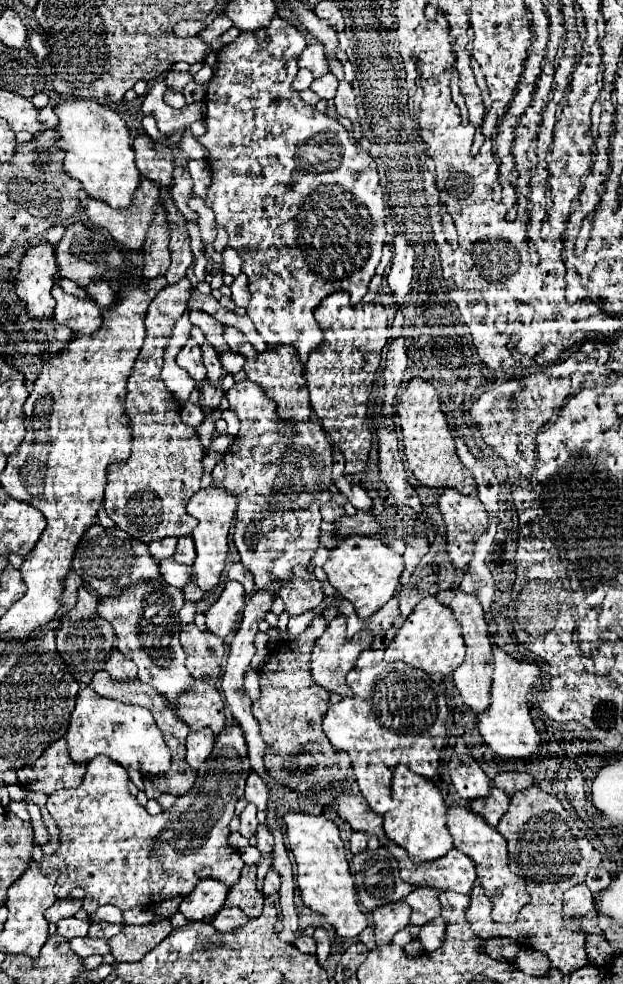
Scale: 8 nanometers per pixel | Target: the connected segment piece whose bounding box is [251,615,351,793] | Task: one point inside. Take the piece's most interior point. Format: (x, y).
(289, 712)

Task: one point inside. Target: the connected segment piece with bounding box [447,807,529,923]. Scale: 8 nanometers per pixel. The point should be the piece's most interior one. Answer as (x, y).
(486, 846)

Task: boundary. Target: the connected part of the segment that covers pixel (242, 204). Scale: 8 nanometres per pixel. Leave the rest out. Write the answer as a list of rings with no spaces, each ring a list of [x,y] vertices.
[[[275,17],[267,29],[249,31],[249,33],[243,31],[233,43],[225,45],[217,53],[215,75],[213,75],[211,83],[207,85],[207,93],[205,93],[207,133],[205,133],[205,137],[199,139],[207,145],[209,165],[211,165],[211,185],[207,189],[205,205],[215,213],[215,221],[221,227],[225,227],[225,231],[229,233],[229,245],[237,253],[241,253],[241,257],[243,257],[243,269],[241,271],[249,277],[251,301],[247,305],[247,315],[251,317],[251,321],[255,323],[255,329],[261,333],[261,337],[267,345],[273,345],[273,347],[279,345],[279,343],[293,345],[299,351],[301,363],[305,363],[309,351],[319,347],[321,341],[323,341],[323,331],[319,329],[317,321],[313,319],[313,311],[317,309],[321,299],[325,299],[327,295],[331,295],[335,291],[349,291],[351,295],[355,295],[355,301],[359,303],[369,289],[369,281],[375,275],[375,267],[379,265],[379,259],[381,259],[381,249],[387,243],[389,231],[393,229],[393,221],[387,215],[387,201],[383,201],[385,193],[381,189],[381,179],[379,179],[379,173],[377,173],[377,165],[371,159],[371,155],[367,151],[361,151],[351,141],[349,131],[337,119],[331,119],[329,115],[319,113],[315,107],[307,105],[291,85],[297,71],[299,71],[297,59],[299,59],[299,55],[303,53],[305,47],[307,47],[305,37],[289,21],[285,21],[281,17]]]

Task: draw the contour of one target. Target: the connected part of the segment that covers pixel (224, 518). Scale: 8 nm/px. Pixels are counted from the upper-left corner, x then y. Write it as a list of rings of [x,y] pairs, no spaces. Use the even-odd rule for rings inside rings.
[[[211,485],[207,489],[199,489],[199,493],[195,493],[191,497],[191,501],[187,503],[187,513],[199,521],[199,525],[193,529],[193,541],[195,541],[195,549],[197,549],[197,559],[195,559],[193,569],[197,573],[197,585],[203,591],[211,591],[219,583],[221,573],[225,569],[227,553],[229,553],[227,537],[229,537],[233,515],[235,515],[235,505],[237,505],[235,497],[215,485]]]

